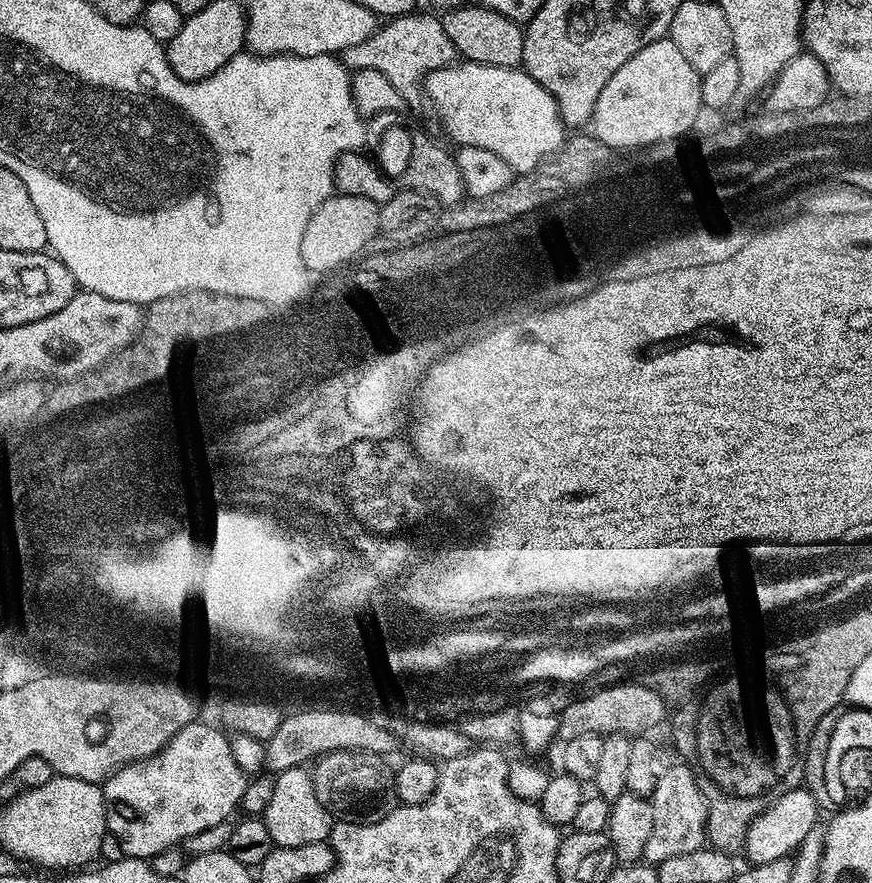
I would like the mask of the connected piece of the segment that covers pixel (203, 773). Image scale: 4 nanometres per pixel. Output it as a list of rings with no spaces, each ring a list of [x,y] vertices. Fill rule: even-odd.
[[[200,723],[188,724],[178,730],[160,751],[145,760],[125,764],[103,781],[107,831],[125,857],[151,861],[159,852],[183,845],[183,840],[218,827],[239,806],[248,788],[249,777],[234,762],[229,737],[215,723]]]

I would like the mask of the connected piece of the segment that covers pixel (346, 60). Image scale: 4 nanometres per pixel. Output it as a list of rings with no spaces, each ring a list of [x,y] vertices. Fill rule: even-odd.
[[[413,10],[405,16],[393,16],[385,26],[377,27],[376,32],[366,42],[358,42],[358,46],[350,46],[342,53],[342,63],[349,70],[376,70],[384,74],[403,103],[409,108],[422,104],[422,81],[428,73],[439,68],[449,67],[457,59],[458,53],[454,42],[446,38],[446,30],[442,30],[440,16],[431,11]]]

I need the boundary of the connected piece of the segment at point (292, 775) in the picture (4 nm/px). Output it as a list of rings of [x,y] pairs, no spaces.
[[[307,767],[291,768],[279,773],[272,784],[268,805],[264,808],[262,819],[275,847],[307,846],[311,843],[325,843],[332,831],[333,821],[330,813],[318,800],[312,782],[311,771]]]

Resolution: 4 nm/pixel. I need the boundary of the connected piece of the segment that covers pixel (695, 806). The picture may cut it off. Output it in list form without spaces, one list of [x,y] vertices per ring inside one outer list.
[[[677,763],[657,775],[656,789],[650,797],[654,810],[654,827],[650,829],[650,839],[646,842],[644,860],[653,866],[674,854],[690,854],[690,850],[698,850],[706,842],[707,809],[700,802],[705,796],[701,781],[687,763]]]

